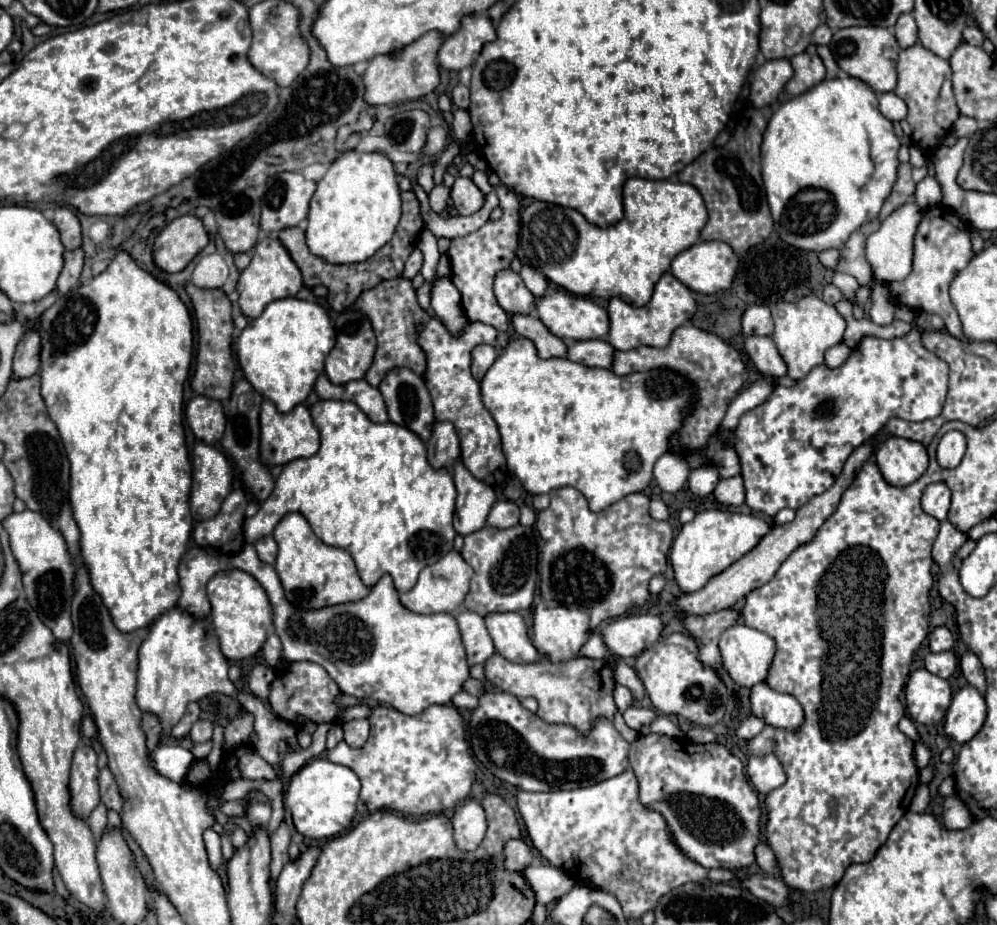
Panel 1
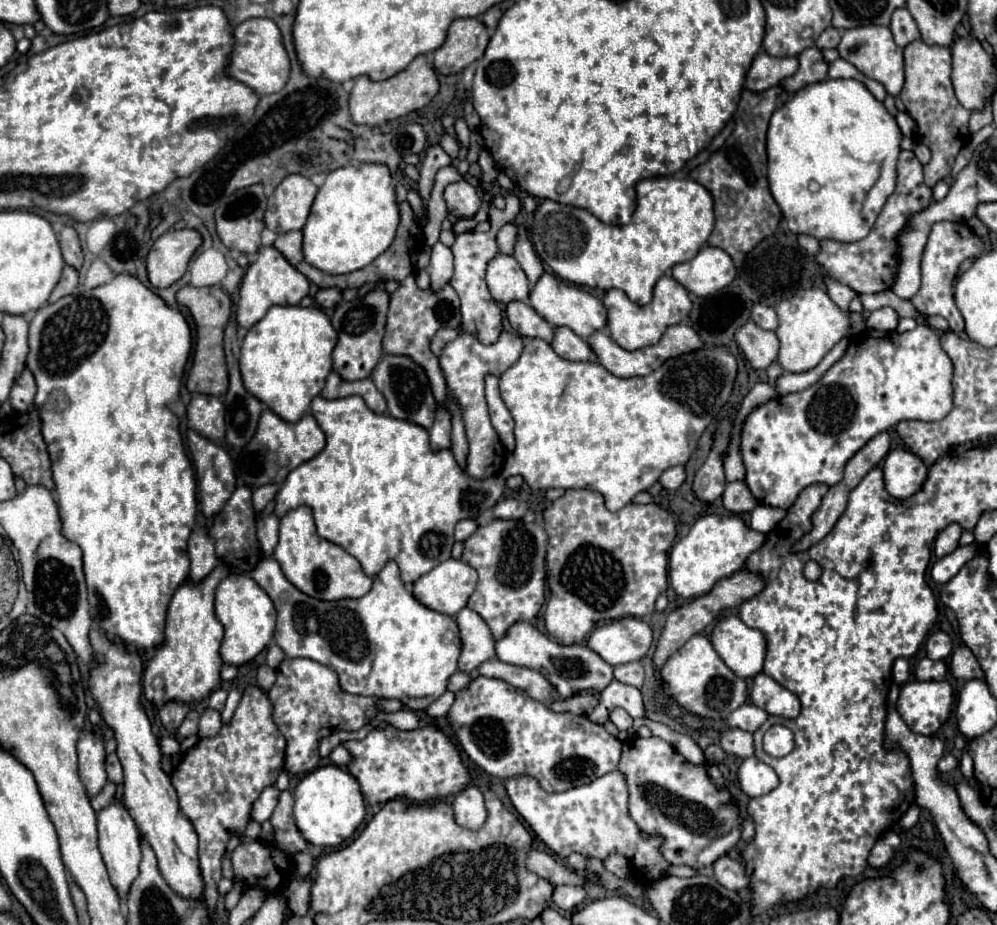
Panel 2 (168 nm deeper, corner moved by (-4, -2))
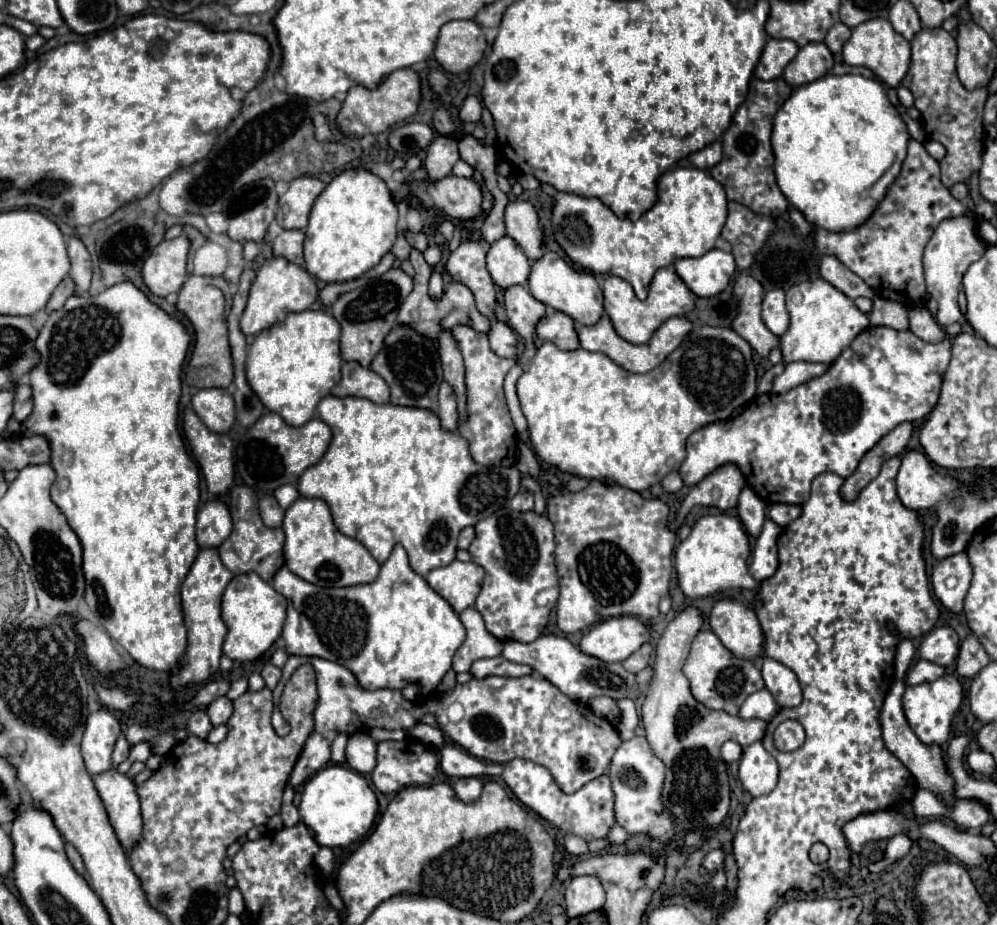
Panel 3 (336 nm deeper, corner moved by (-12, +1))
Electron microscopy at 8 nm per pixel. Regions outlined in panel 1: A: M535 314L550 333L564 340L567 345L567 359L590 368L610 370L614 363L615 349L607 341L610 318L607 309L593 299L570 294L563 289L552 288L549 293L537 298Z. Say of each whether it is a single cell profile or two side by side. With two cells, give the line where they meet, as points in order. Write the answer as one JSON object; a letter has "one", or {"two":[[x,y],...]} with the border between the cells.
{"A":{"two":[[606,339],[586,339],[573,341],[568,344]]}}

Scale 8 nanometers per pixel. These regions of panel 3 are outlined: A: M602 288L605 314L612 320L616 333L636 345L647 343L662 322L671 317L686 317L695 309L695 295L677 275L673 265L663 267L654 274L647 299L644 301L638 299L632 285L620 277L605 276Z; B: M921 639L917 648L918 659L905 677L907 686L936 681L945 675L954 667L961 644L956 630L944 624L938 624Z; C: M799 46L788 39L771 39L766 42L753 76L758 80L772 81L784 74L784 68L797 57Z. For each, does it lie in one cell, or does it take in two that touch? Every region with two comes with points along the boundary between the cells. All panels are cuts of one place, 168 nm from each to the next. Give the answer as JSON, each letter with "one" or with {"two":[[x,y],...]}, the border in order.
{"A":"one","B":{"two":[[918,658],[925,658],[936,662],[948,669]]},"C":"one"}

